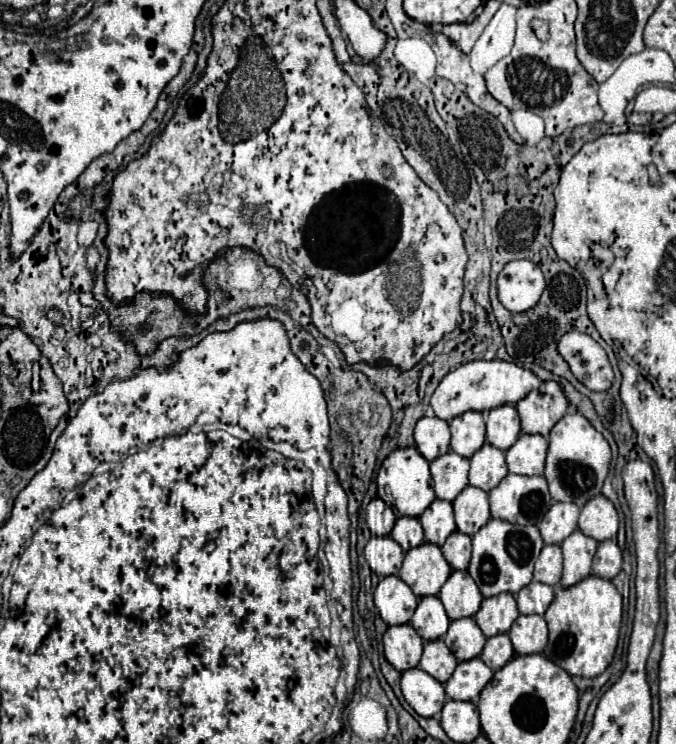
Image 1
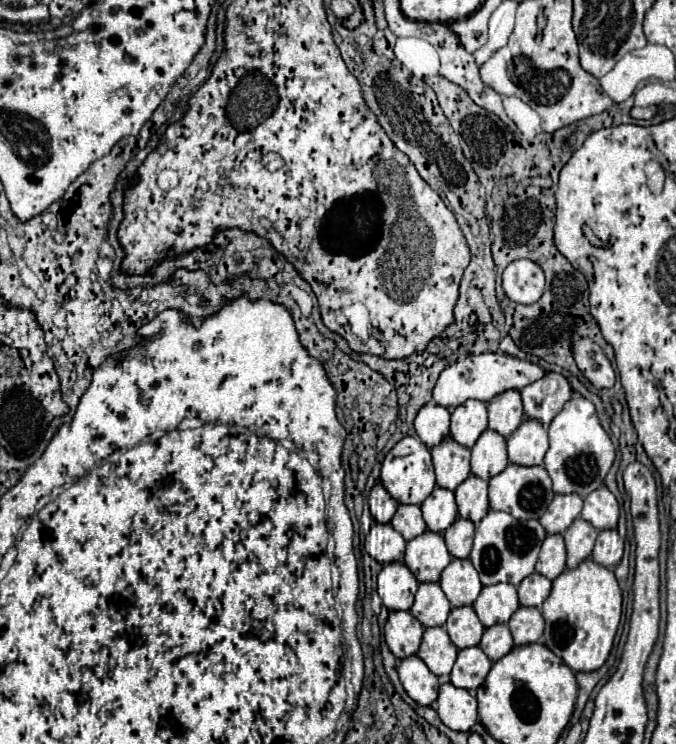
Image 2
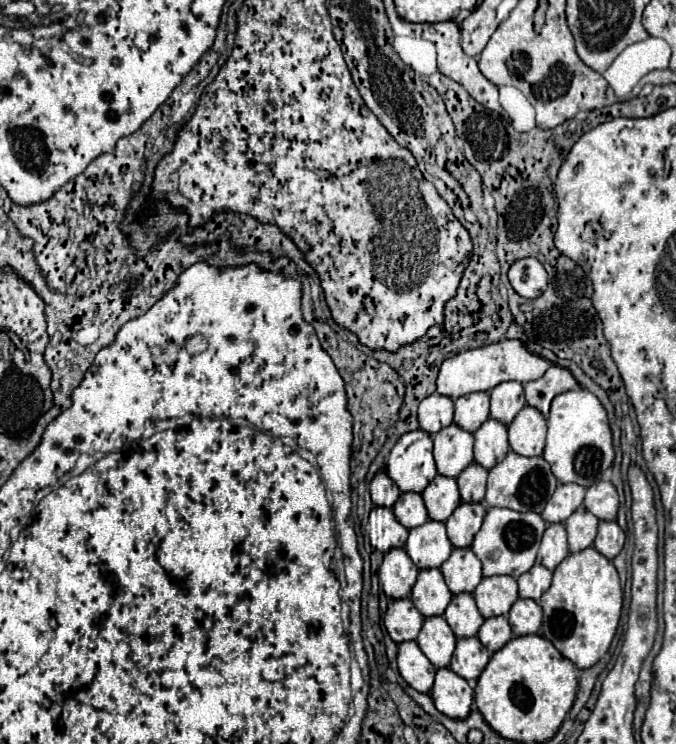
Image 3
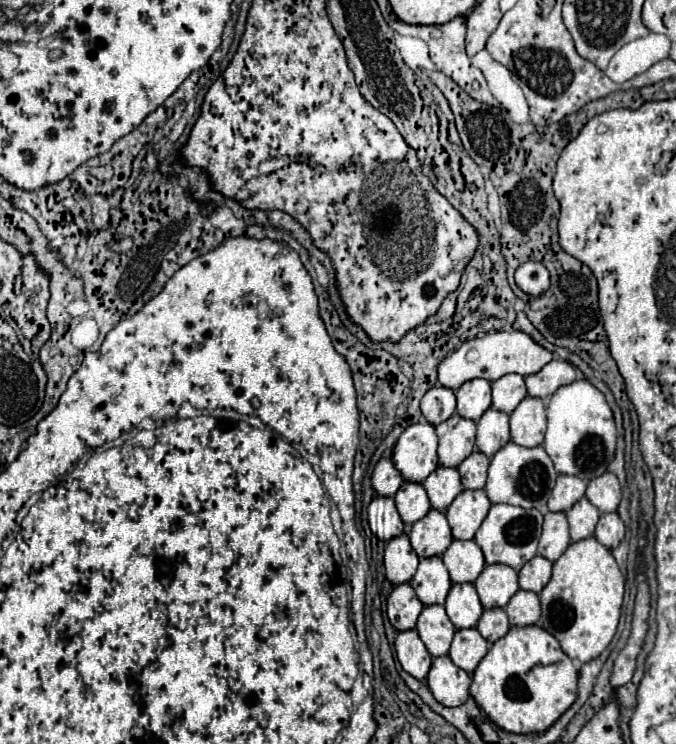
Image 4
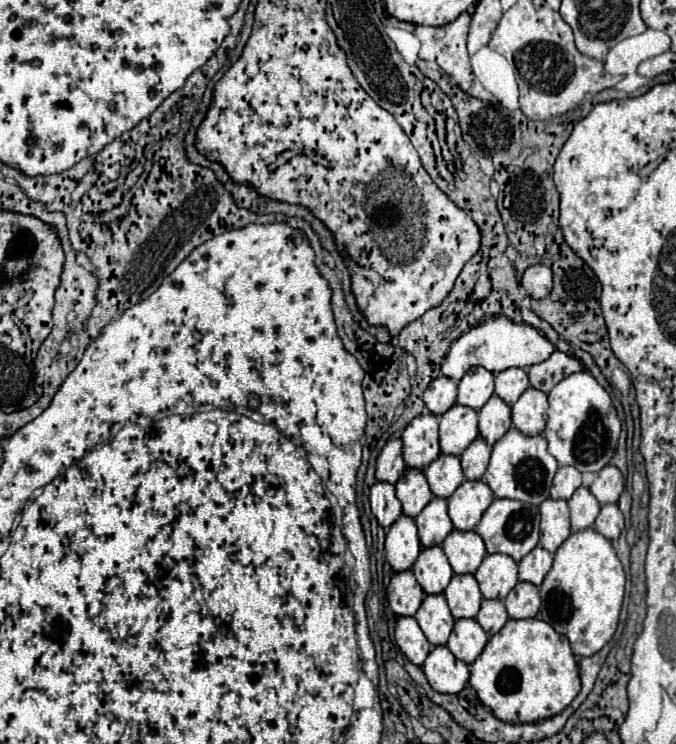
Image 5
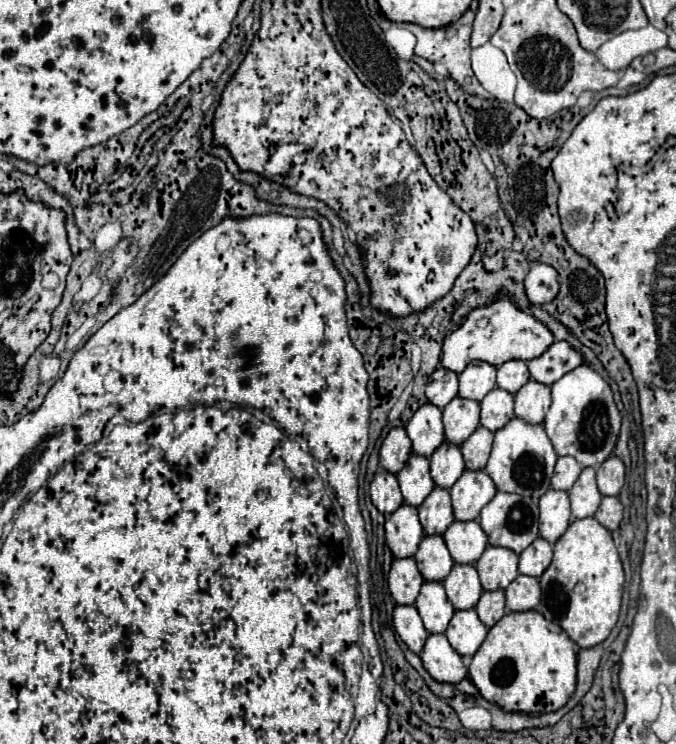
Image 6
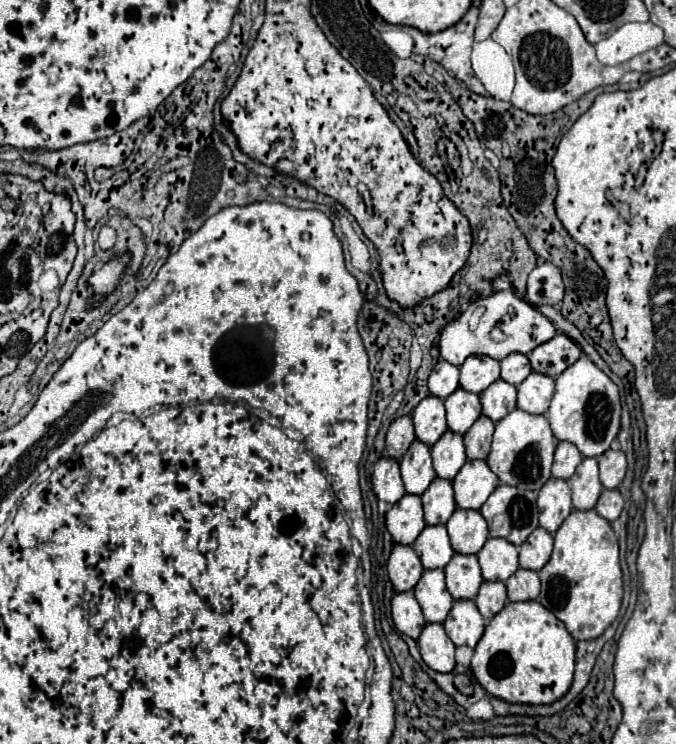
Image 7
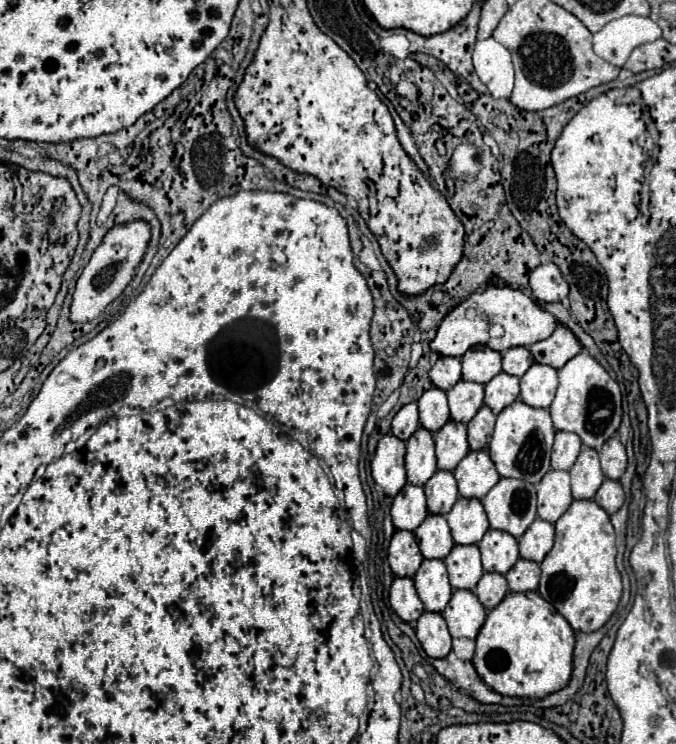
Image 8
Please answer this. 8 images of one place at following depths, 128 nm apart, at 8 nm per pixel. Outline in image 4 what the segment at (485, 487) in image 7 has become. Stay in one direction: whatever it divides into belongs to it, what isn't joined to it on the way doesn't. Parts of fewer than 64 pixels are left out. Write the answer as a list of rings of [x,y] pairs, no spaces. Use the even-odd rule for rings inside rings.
[[[462,490],[446,508],[452,536],[458,540],[472,540],[490,506],[484,490]]]

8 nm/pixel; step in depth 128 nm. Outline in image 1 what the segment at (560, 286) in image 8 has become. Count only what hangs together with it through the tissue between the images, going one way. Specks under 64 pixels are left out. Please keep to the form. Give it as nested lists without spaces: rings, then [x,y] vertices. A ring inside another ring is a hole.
[[[512,260],[498,274],[498,298],[510,312],[530,310],[544,288],[544,276],[530,260]]]

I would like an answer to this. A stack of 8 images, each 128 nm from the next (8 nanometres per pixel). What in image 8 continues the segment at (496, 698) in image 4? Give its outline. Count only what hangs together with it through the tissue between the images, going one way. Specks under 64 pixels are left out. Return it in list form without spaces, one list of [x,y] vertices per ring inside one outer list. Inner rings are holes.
[[[508,592],[504,600],[490,610],[486,622],[476,636],[476,652],[472,664],[480,678],[496,692],[504,696],[522,698],[544,698],[558,692],[568,684],[572,674],[572,650],[574,650],[574,630],[560,612],[552,608],[538,592]]]

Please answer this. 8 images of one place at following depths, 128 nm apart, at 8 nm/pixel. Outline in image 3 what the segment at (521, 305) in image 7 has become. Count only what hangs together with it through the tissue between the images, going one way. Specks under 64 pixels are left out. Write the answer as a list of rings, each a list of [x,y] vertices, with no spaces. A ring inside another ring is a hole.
[[[504,338],[494,344],[464,350],[444,360],[440,366],[440,374],[438,374],[438,392],[456,400],[470,392],[480,392],[480,390],[490,392],[496,384],[506,382],[506,380],[516,380],[524,384],[530,380],[538,380],[550,368],[550,364],[552,362],[548,362],[546,358],[530,352],[522,340]]]

